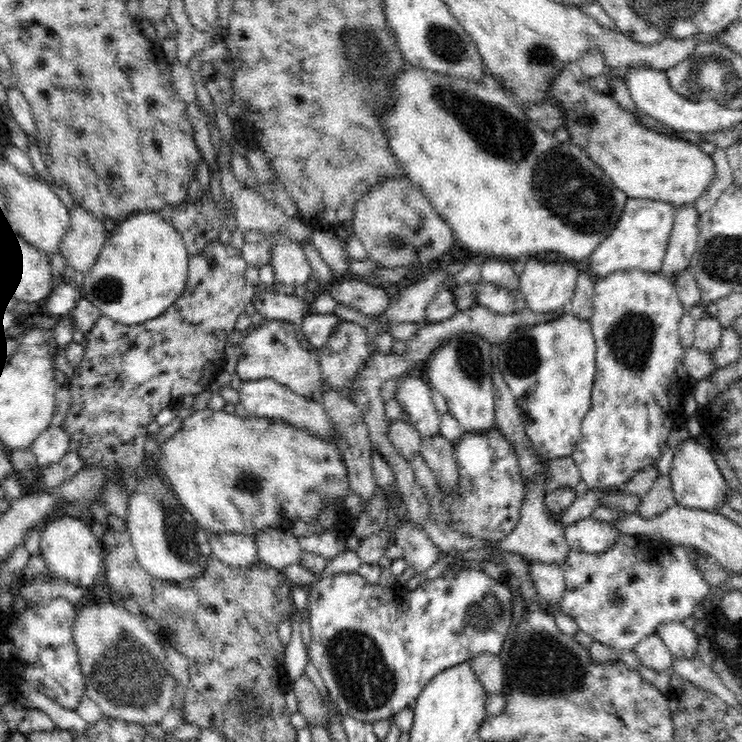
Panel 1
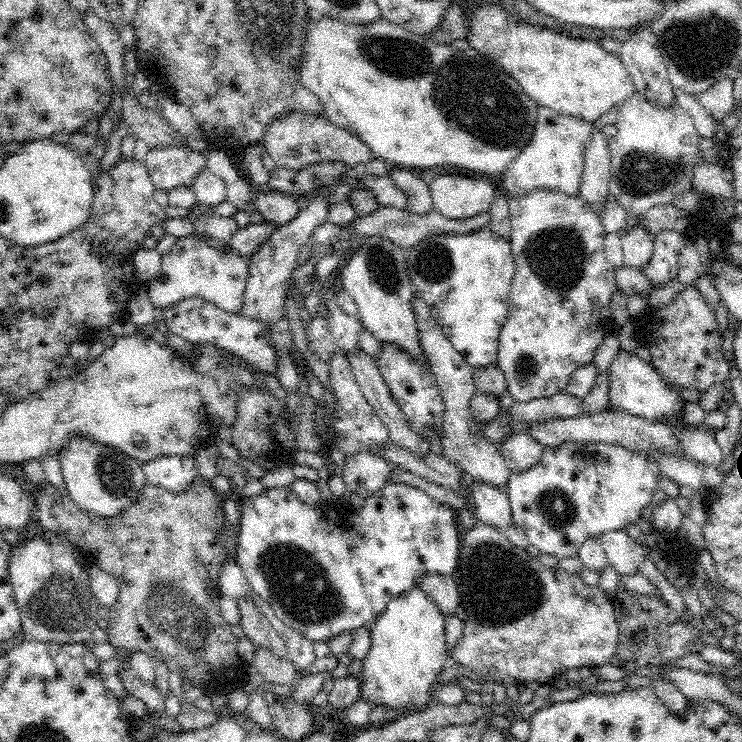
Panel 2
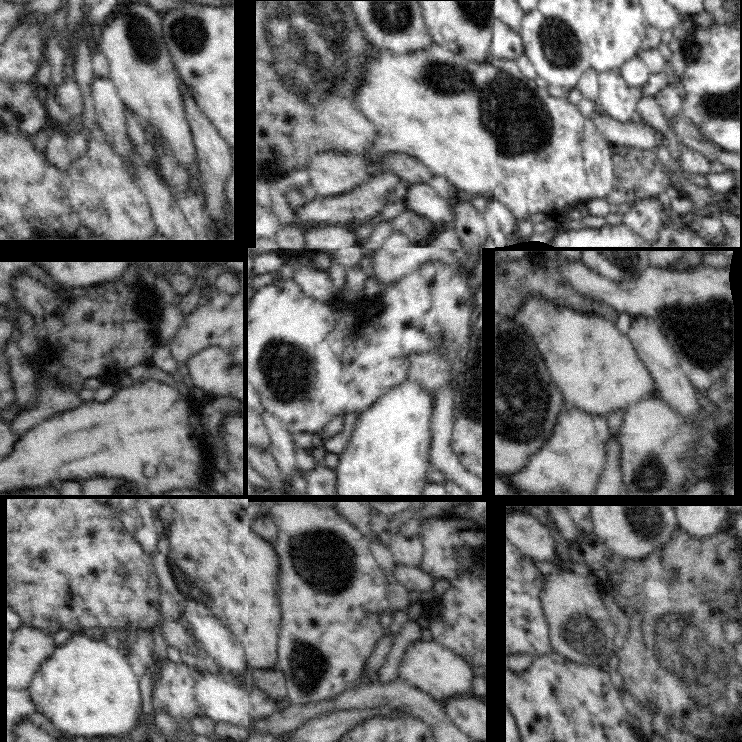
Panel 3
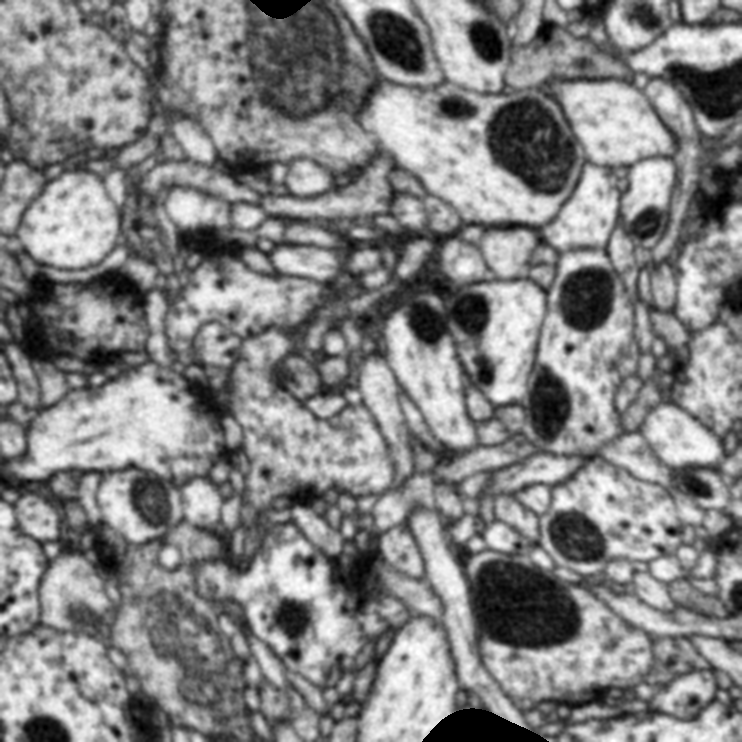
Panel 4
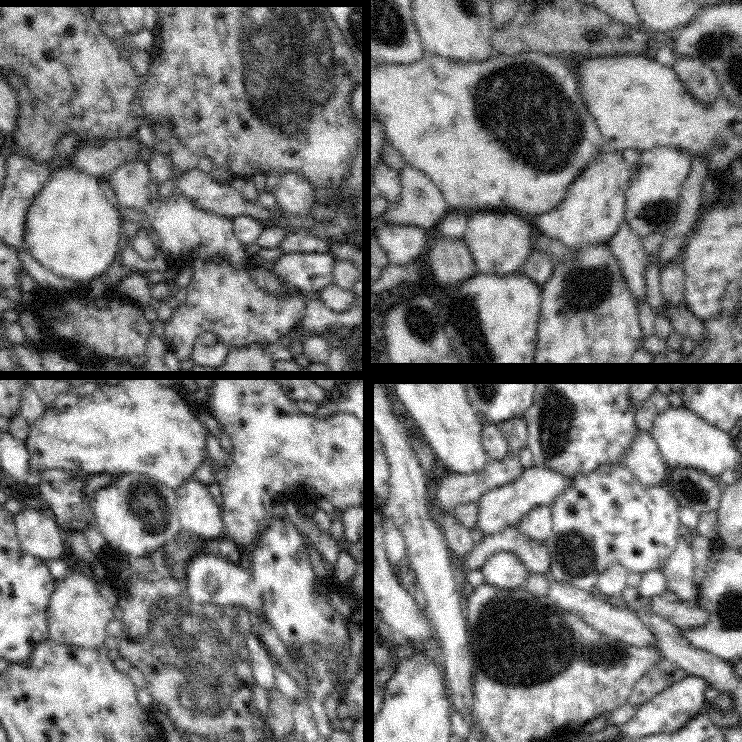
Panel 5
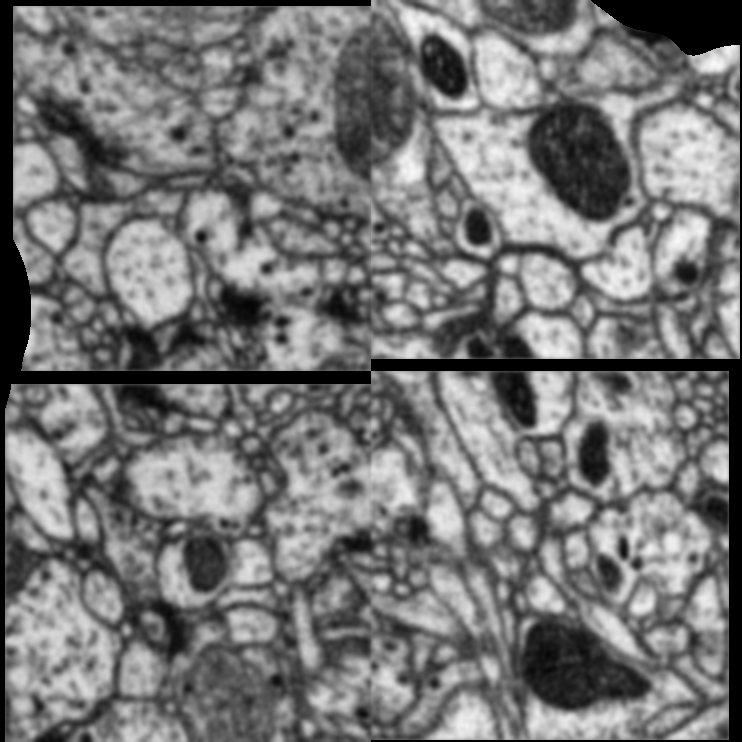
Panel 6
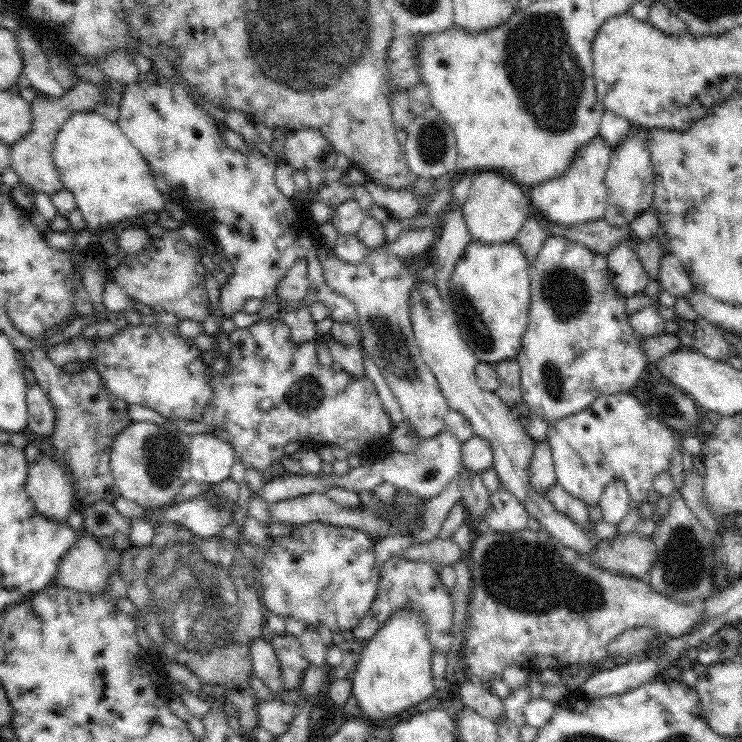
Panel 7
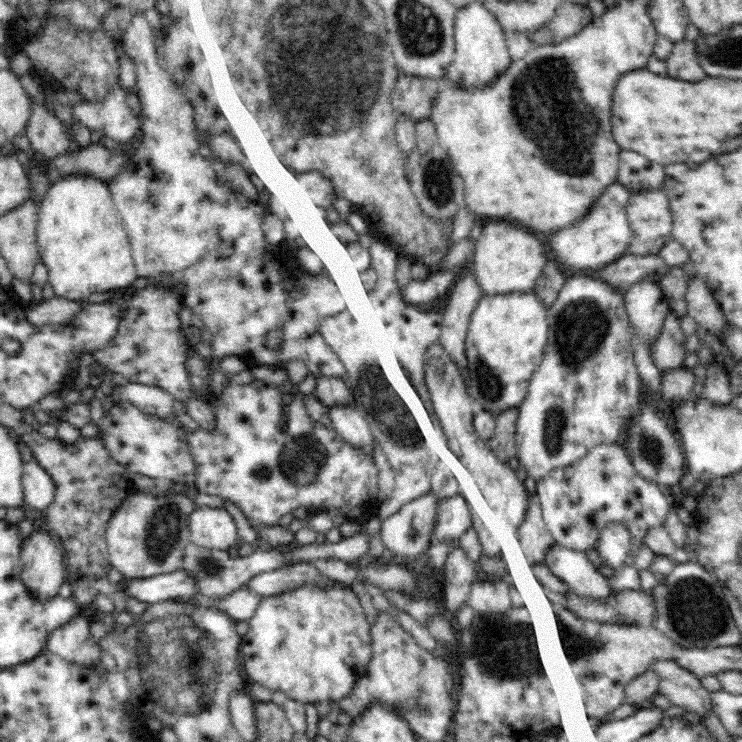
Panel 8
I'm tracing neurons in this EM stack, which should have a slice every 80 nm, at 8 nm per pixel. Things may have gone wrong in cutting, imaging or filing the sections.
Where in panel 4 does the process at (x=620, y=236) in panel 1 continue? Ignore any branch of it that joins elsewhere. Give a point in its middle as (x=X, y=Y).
(x=587, y=217)

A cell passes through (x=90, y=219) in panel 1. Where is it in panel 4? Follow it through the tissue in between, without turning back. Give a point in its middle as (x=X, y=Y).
(x=20, y=186)

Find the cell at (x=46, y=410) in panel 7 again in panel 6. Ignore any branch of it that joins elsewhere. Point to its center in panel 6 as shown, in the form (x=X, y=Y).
(x=86, y=519)

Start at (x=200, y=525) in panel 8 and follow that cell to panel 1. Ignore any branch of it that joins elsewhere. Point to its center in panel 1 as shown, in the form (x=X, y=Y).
(x=238, y=551)

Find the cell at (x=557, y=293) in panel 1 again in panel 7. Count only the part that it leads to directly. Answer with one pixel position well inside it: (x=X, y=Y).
(x=494, y=210)

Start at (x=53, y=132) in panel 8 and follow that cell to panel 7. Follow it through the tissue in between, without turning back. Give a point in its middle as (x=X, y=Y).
(x=36, y=69)

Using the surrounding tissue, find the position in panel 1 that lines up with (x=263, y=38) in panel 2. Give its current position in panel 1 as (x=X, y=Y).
(x=367, y=105)

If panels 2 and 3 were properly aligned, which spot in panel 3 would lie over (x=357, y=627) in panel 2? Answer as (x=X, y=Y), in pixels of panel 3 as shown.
(x=342, y=418)

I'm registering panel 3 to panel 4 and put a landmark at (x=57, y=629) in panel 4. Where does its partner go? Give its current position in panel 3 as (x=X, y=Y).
(x=571, y=657)

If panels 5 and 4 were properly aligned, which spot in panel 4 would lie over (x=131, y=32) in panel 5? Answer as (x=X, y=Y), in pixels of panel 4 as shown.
(x=139, y=38)

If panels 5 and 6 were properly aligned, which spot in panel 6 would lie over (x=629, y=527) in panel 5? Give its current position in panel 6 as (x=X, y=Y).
(x=662, y=552)

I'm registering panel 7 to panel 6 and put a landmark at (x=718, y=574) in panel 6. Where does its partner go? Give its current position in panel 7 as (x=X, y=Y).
(x=685, y=480)

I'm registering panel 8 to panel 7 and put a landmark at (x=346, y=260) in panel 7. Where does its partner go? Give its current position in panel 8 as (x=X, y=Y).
(x=329, y=309)

